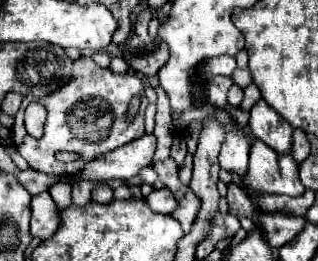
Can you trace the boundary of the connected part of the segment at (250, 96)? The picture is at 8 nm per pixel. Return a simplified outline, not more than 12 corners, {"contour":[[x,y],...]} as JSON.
{"contour":[[252,82],[244,88],[242,110],[250,110],[260,100],[258,86]]}

